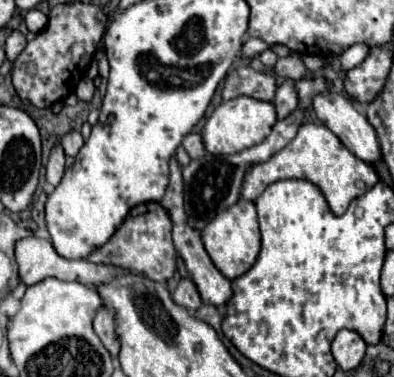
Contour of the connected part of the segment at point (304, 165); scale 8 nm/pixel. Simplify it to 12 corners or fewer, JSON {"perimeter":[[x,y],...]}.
{"perimeter":[[306,123],[282,151],[254,165],[242,197],[306,179],[332,213],[378,183],[326,125]]}

